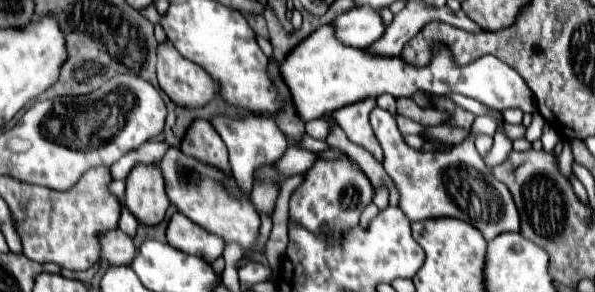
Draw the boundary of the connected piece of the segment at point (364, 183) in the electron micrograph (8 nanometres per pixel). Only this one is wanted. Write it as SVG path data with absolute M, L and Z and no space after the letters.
M340 157L332 161L318 159L306 173L304 181L290 195L290 219L300 223L310 233L320 235L322 227L330 229L328 241L342 243L344 233L358 225L360 213L374 199L374 187L360 165L350 157Z

